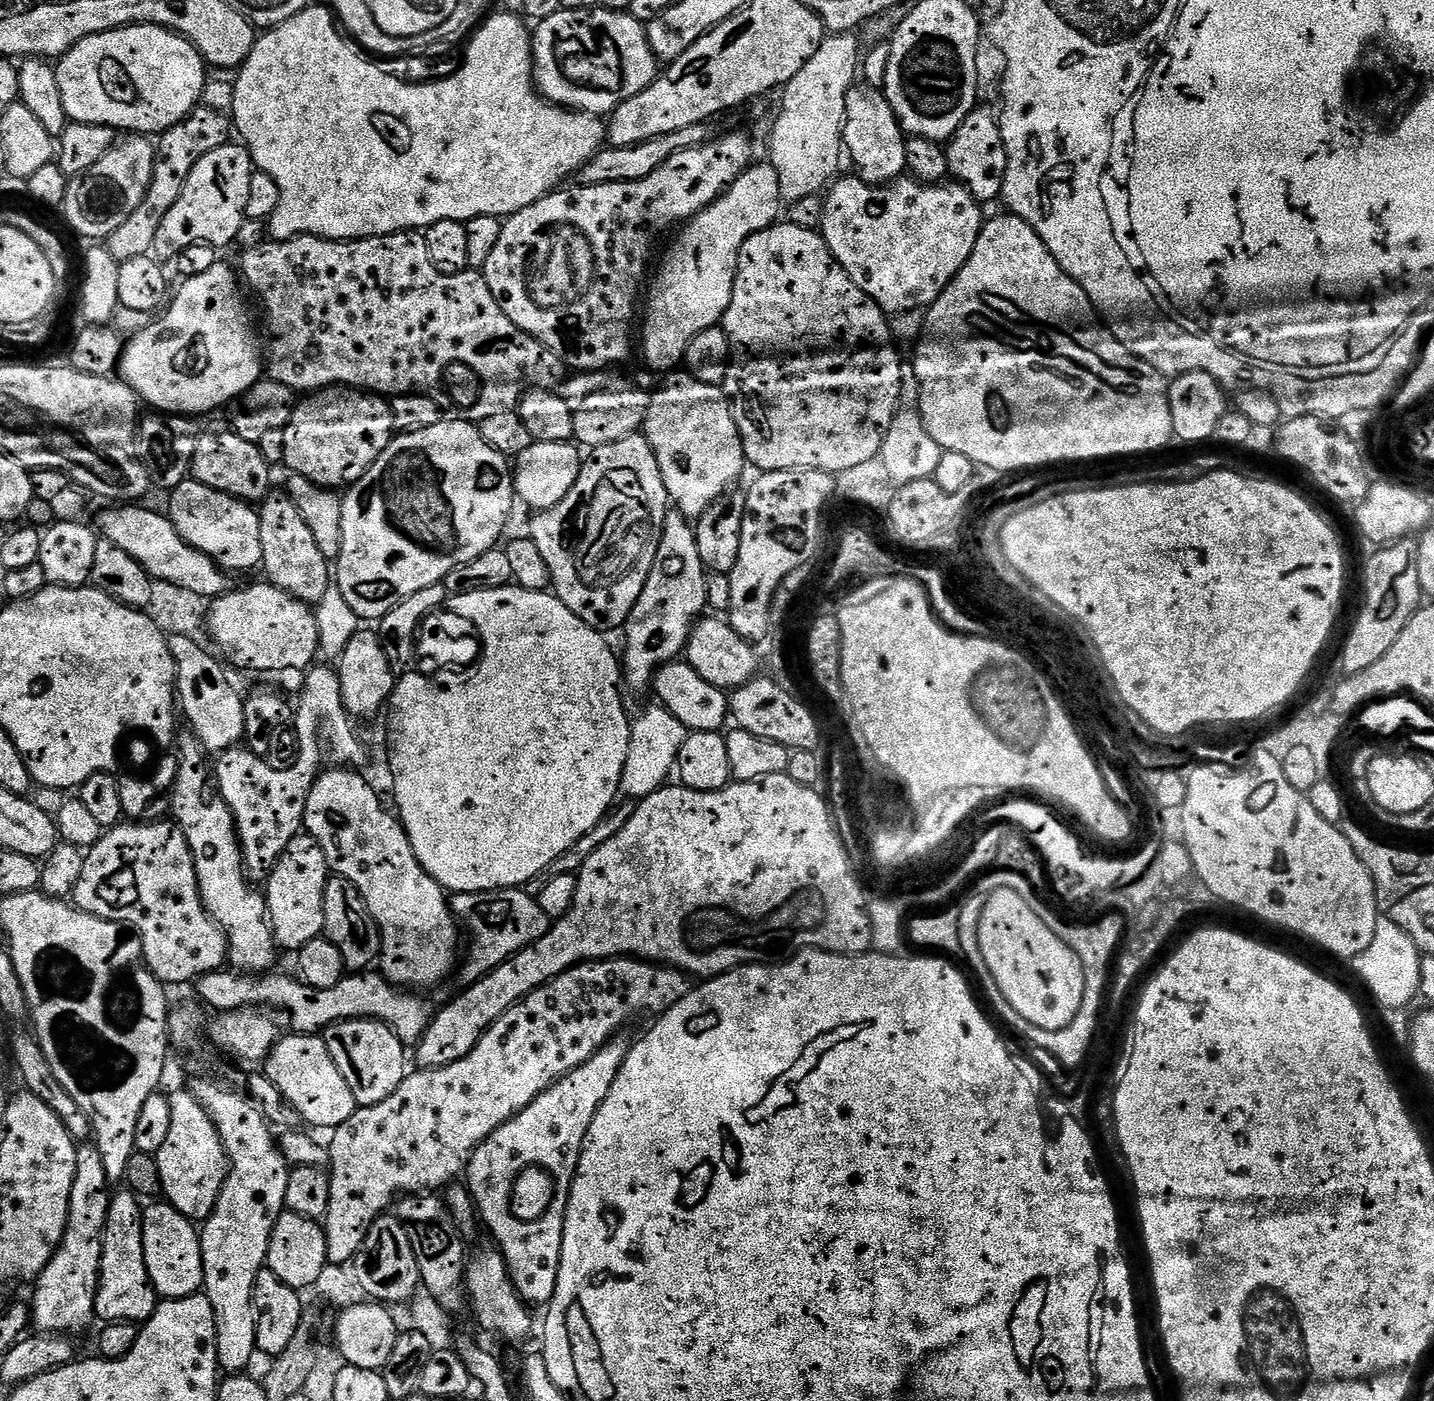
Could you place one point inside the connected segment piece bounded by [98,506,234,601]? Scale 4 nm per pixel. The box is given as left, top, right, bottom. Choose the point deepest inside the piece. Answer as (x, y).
(150, 538)

